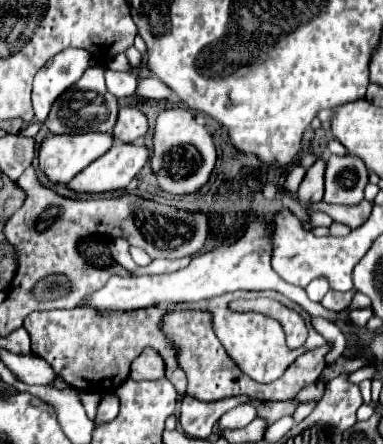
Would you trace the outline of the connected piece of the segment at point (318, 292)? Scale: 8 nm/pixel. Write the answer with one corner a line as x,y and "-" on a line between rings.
325,277
313,279
313,281
305,287
305,291
307,291
307,295
309,295
311,301
321,301
323,295
325,295
325,289
329,289
329,283
327,283

